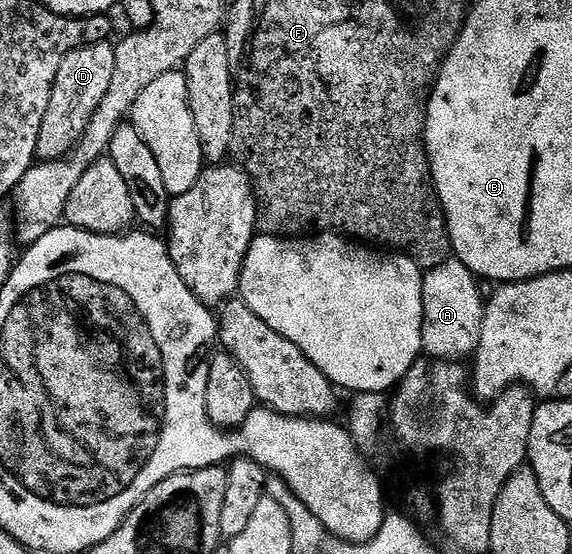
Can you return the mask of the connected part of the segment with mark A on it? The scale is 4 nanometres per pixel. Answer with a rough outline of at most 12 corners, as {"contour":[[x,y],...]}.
{"contour":[[458,259],[422,280],[423,351],[469,357],[485,312]]}

